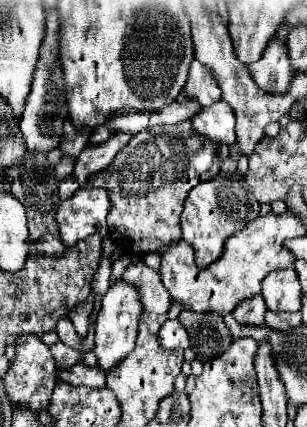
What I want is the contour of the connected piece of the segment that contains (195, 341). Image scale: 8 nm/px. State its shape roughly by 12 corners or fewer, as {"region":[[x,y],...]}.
{"region":[[182,311],[190,349],[202,363],[232,343],[218,313]]}

